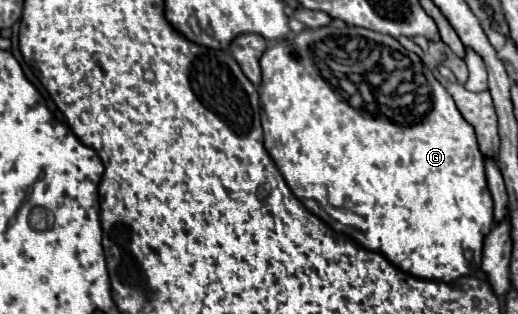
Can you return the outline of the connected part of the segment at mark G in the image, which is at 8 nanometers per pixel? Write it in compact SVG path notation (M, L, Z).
M328 24L322 28L304 28L302 32L288 36L284 40L272 42L262 58L262 82L258 86L260 92L260 106L262 106L262 128L264 128L264 144L276 166L280 168L286 184L296 194L296 198L318 218L322 218L334 230L352 236L360 246L384 254L396 268L424 278L424 280L440 280L440 282L454 282L460 276L476 274L482 264L482 246L484 236L492 228L492 196L488 192L488 184L484 180L484 156L480 156L480 148L476 144L476 134L472 124L464 120L460 110L456 108L452 96L448 96L446 88L434 78L432 70L422 64L420 72L420 58L406 52L396 38L384 36L366 28L354 28L346 24Z

